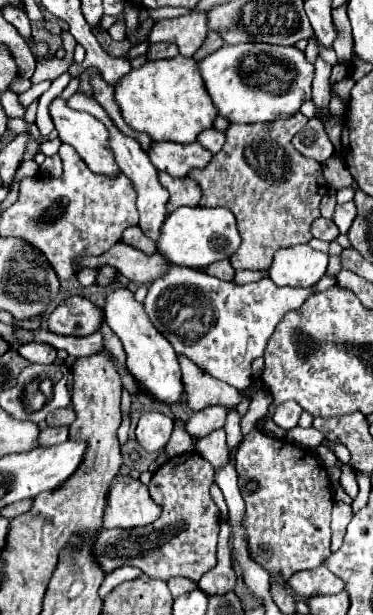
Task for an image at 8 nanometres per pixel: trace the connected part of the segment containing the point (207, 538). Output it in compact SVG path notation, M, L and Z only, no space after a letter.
M186 452L182 456L166 460L154 472L154 476L148 484L150 496L154 498L154 502L158 506L162 506L160 518L148 526L140 526L140 528L132 528L132 530L116 530L116 528L102 530L94 544L94 556L100 562L102 570L108 574L118 566L128 564L128 566L140 568L150 578L170 580L170 578L182 576L182 578L190 578L190 580L198 582L216 564L216 540L218 540L218 532L220 532L220 522L222 522L222 514L210 496L212 482L214 482L214 466L208 460L204 460L198 452Z

